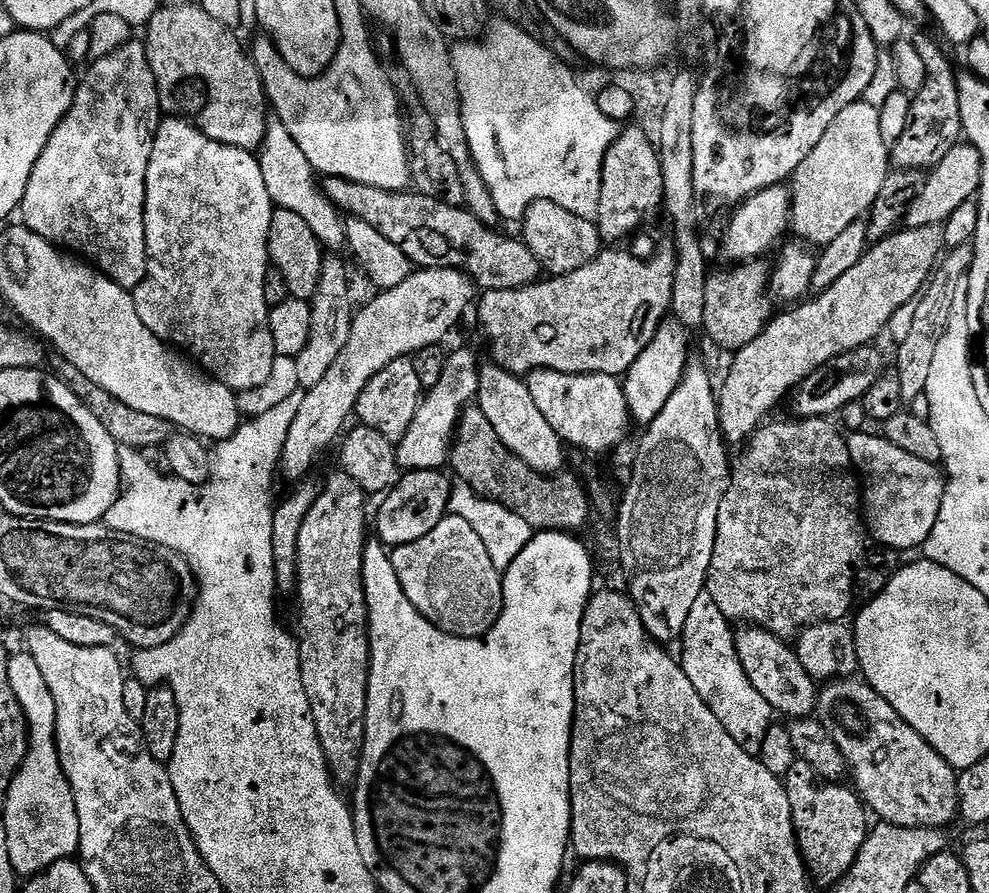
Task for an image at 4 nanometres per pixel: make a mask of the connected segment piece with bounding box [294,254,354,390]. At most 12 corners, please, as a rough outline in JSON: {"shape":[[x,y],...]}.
{"shape":[[325,255],[310,342],[294,357],[301,389],[345,349],[354,315],[348,268]]}

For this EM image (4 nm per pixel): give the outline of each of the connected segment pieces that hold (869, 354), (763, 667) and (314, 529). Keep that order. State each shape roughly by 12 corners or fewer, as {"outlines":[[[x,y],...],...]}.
{"outlines":[[[876,346],[807,376],[790,404],[806,420],[863,401],[885,371]],[[755,626],[734,635],[773,713],[811,717],[818,684],[795,647]],[[342,470],[298,534],[302,686],[355,785],[368,714],[366,494]]]}

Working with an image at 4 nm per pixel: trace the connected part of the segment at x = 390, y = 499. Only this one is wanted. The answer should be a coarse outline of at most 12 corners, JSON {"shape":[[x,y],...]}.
{"shape":[[443,471],[404,472],[374,516],[381,544],[426,538],[449,515]]}

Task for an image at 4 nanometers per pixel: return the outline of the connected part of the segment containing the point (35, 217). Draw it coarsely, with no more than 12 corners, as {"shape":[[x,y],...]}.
{"shape":[[148,49],[92,60],[23,227],[119,288],[148,279]]}

